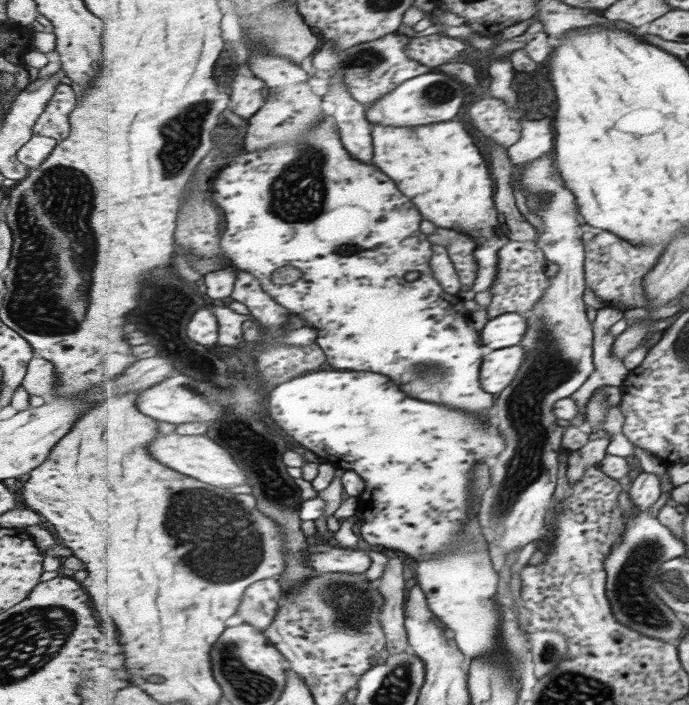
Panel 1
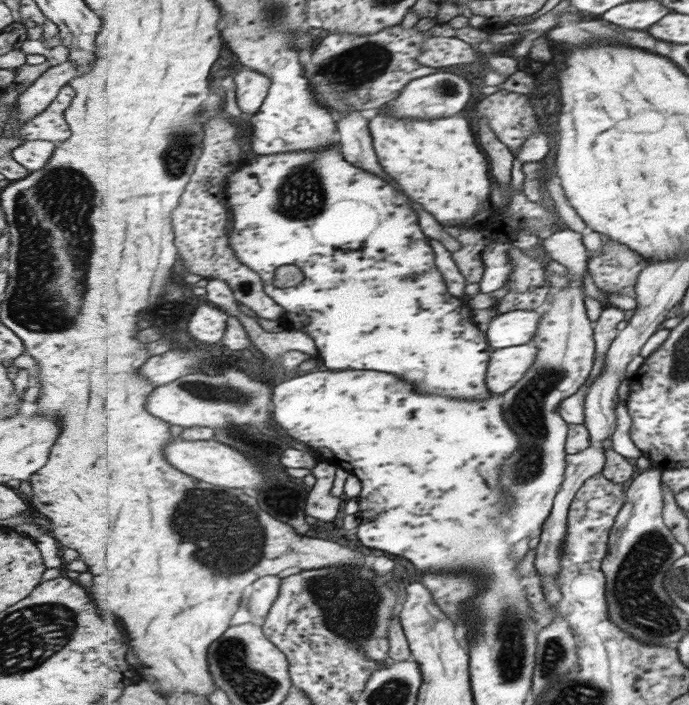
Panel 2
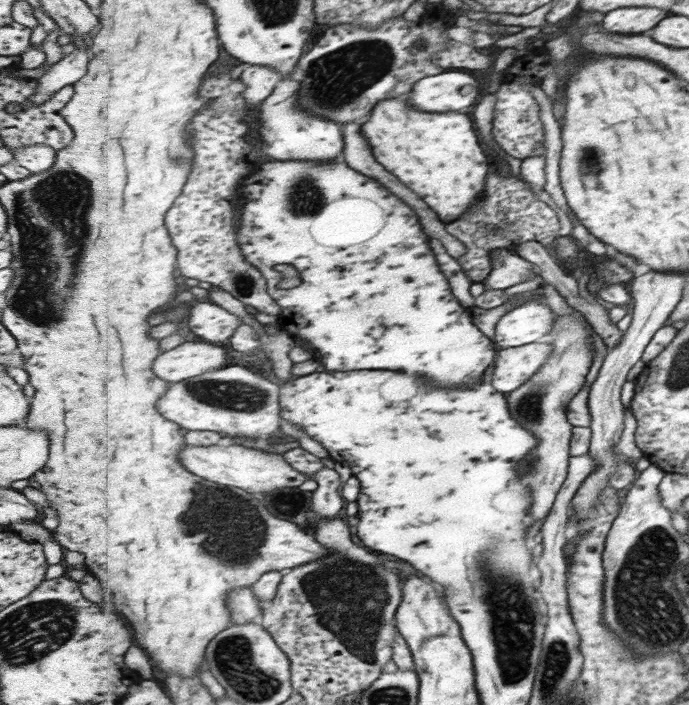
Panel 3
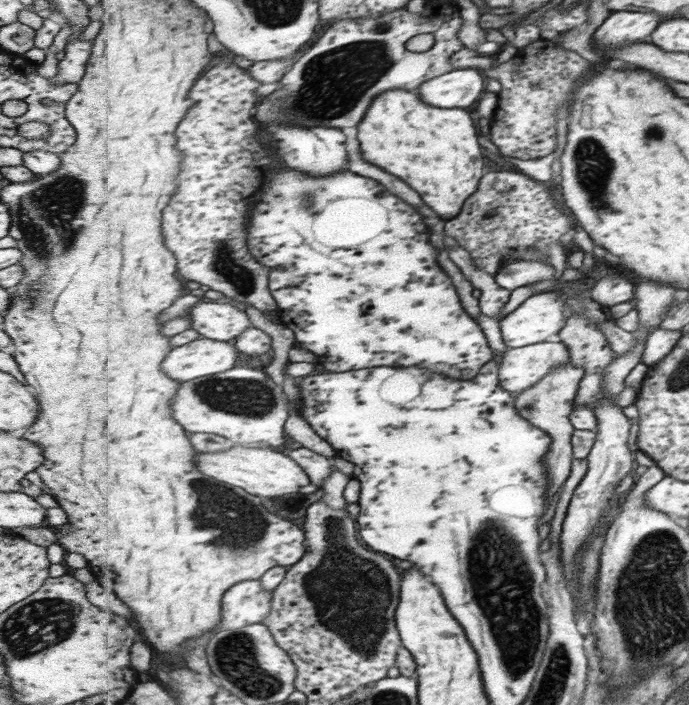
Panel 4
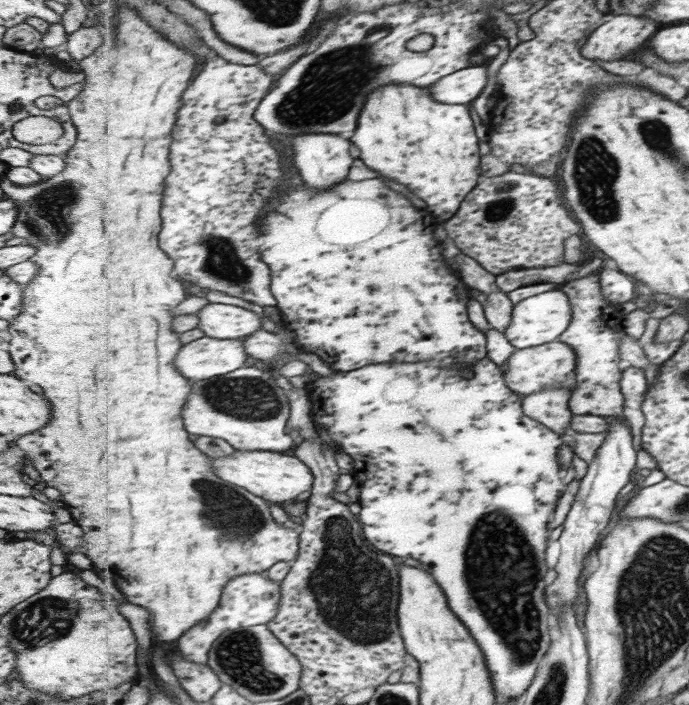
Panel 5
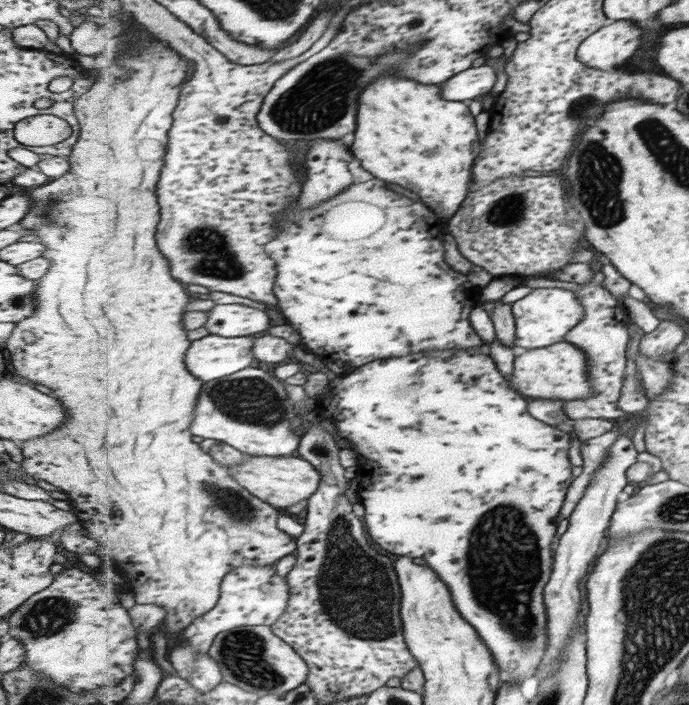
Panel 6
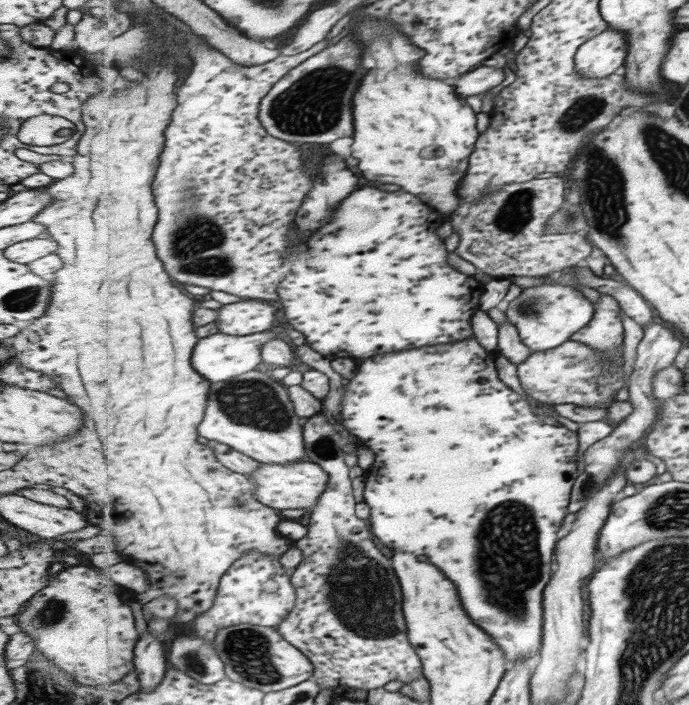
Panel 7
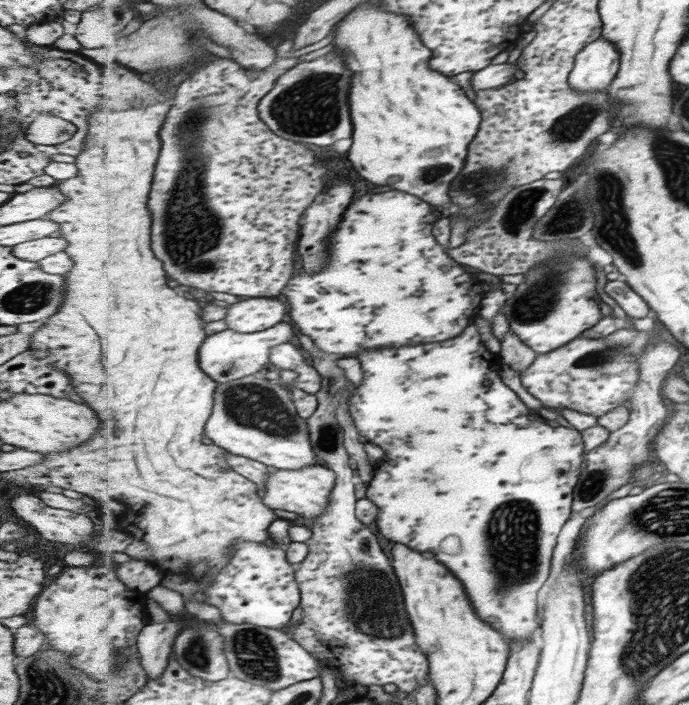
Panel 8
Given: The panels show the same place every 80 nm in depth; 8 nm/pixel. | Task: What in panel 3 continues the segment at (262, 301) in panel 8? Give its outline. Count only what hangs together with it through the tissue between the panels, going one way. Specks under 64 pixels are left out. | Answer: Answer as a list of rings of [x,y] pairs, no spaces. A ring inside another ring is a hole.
[[[211,300],[198,302],[190,310],[188,322],[196,339],[222,345],[227,345],[237,328],[244,324],[240,316]]]

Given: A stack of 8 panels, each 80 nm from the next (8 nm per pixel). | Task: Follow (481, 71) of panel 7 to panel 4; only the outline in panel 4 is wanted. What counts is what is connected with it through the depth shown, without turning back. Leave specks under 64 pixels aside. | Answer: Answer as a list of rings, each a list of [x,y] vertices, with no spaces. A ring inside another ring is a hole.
[[[478,68],[456,69],[428,80],[417,91],[427,104],[439,108],[469,108],[480,101],[485,91],[485,76]]]

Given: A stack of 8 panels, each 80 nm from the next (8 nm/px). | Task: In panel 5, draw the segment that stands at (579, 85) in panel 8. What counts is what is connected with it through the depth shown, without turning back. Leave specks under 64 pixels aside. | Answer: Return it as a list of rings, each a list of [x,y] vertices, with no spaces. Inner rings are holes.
[[[611,15],[588,36],[580,51],[585,58],[594,61],[621,60],[639,50],[660,27],[659,22],[645,15]]]

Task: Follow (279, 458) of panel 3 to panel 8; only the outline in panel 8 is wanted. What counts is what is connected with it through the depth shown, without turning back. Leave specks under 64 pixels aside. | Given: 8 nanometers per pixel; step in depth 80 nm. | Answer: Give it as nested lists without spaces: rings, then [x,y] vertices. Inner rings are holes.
[[[319,464],[299,470],[281,470],[276,468],[270,474],[265,486],[263,502],[273,510],[287,510],[298,516],[317,519],[330,507],[332,492],[338,483],[338,474],[329,467]]]

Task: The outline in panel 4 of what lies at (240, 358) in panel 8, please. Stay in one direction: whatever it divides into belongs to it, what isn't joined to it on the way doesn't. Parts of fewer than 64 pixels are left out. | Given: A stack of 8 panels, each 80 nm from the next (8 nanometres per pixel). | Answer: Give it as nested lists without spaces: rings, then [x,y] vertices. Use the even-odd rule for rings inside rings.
[[[203,337],[175,347],[163,368],[173,380],[187,382],[201,376],[214,376],[237,366],[240,350],[235,341],[223,342]]]

